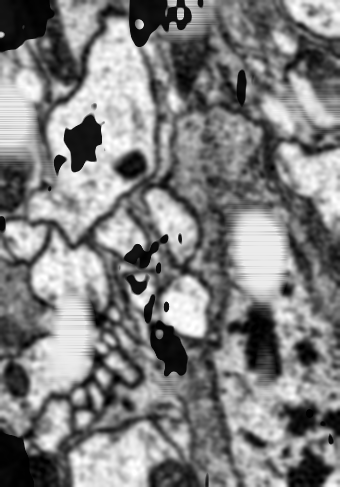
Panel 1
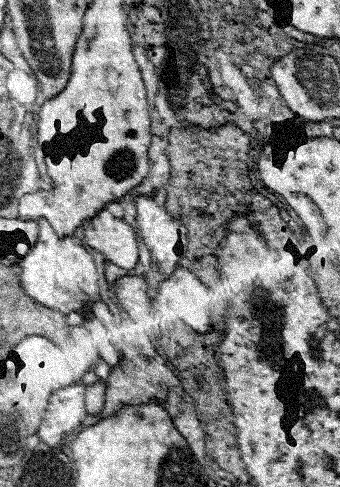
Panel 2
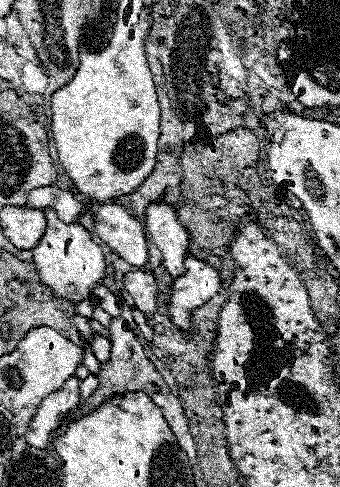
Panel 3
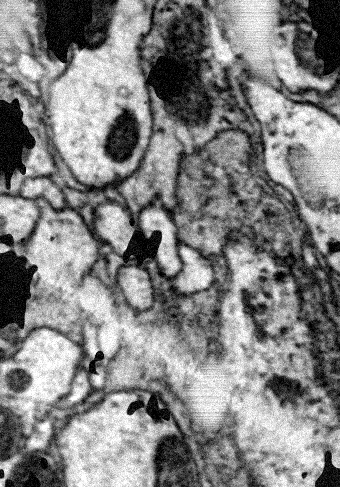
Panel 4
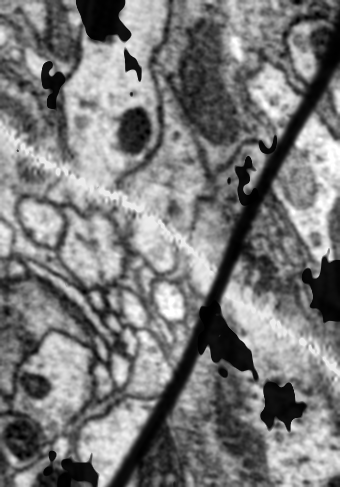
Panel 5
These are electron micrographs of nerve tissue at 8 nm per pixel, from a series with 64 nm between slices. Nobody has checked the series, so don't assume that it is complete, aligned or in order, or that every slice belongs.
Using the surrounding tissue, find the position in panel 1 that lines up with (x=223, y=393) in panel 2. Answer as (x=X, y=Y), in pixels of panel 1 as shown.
(x=214, y=397)

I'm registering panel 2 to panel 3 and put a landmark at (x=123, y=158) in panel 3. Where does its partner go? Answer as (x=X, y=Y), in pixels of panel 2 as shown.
(x=114, y=162)

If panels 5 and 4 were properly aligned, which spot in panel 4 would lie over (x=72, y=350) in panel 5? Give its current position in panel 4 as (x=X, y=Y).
(x=53, y=341)

